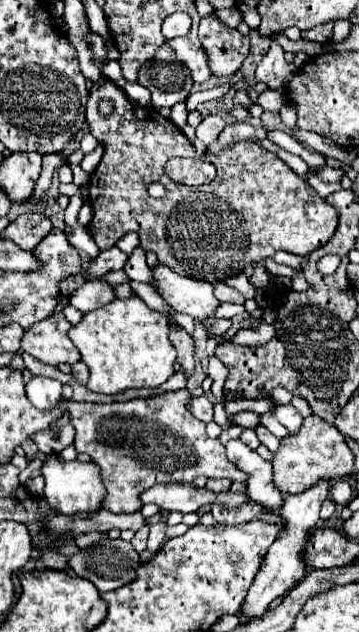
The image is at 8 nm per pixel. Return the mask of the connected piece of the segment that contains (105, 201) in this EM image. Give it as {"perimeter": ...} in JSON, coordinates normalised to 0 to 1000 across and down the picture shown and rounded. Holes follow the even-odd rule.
{"perimeter":[[[284,122],[279,138],[262,134],[251,144],[240,191],[251,198],[251,210],[290,229],[290,248],[267,264],[262,277],[251,280],[245,293],[251,324],[262,331],[262,343],[245,356],[245,366],[279,394],[306,394],[340,372],[379,366],[390,375],[390,391],[401,397],[429,397],[440,403],[440,413],[468,419],[479,429],[563,445],[607,448],[635,435],[680,429],[680,422],[691,422],[702,413],[758,407],[769,397],[802,397],[847,407],[875,394],[897,391],[942,359],[936,331],[919,321],[908,321],[786,252],[730,236],[719,226],[657,226],[613,245],[557,245],[563,255],[585,255],[607,271],[602,283],[585,293],[518,296],[474,286],[474,280],[457,271],[462,255],[496,245],[552,252],[552,242],[540,239],[535,226],[485,195],[474,195],[474,188],[457,188],[440,176],[429,176],[429,169],[379,166],[357,157],[340,138],[318,134],[295,122]],[[284,157],[312,160],[318,176],[306,182],[284,182],[273,176],[273,163]],[[435,283],[446,283],[446,290],[457,290],[462,296],[462,312],[451,315],[423,315],[412,309],[412,293]]]}

